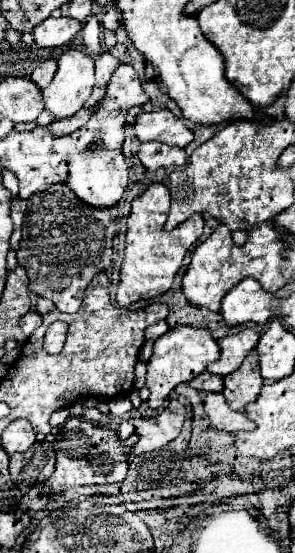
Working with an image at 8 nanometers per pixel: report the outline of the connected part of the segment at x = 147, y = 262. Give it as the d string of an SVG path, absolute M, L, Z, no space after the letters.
M163 183L149 185L139 197L133 199L129 221L127 221L127 239L125 239L125 257L121 265L121 279L117 289L117 305L129 307L141 299L155 299L167 293L173 285L173 279L183 265L183 257L189 247L203 233L203 217L193 215L173 231L165 231L164 224L170 209L171 196Z

